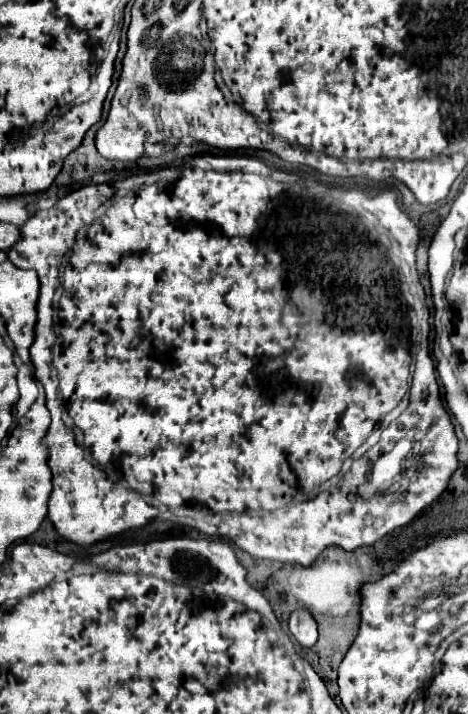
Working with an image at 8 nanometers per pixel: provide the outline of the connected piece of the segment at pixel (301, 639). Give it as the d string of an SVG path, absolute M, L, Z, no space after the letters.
M297 608L291 612L289 632L303 648L311 648L317 642L317 622L307 608Z

